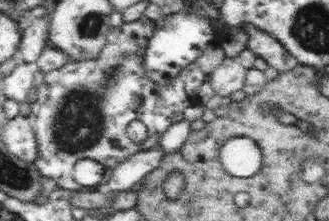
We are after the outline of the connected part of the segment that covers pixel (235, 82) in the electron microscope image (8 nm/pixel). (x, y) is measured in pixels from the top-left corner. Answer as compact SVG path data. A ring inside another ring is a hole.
M226 56L223 64L209 74L209 84L215 93L229 96L244 87L247 69L239 64L236 57Z

